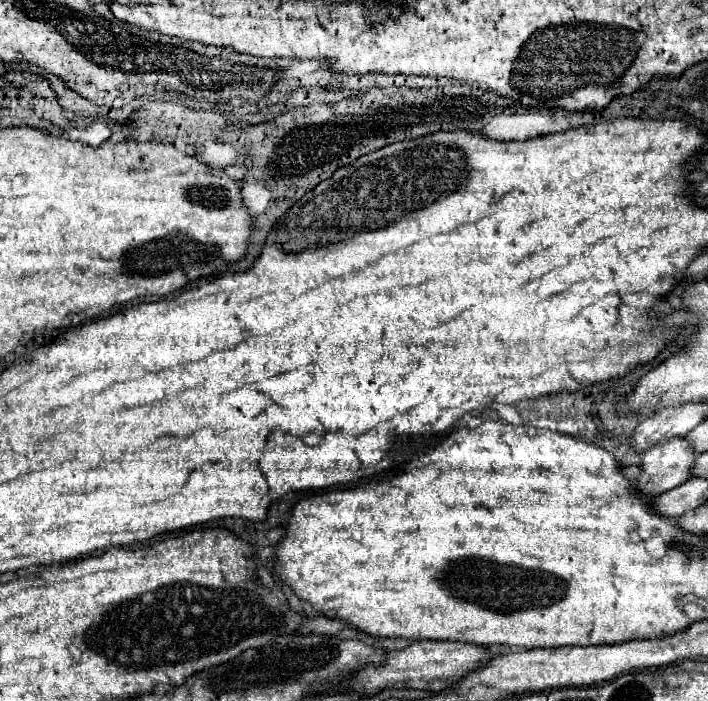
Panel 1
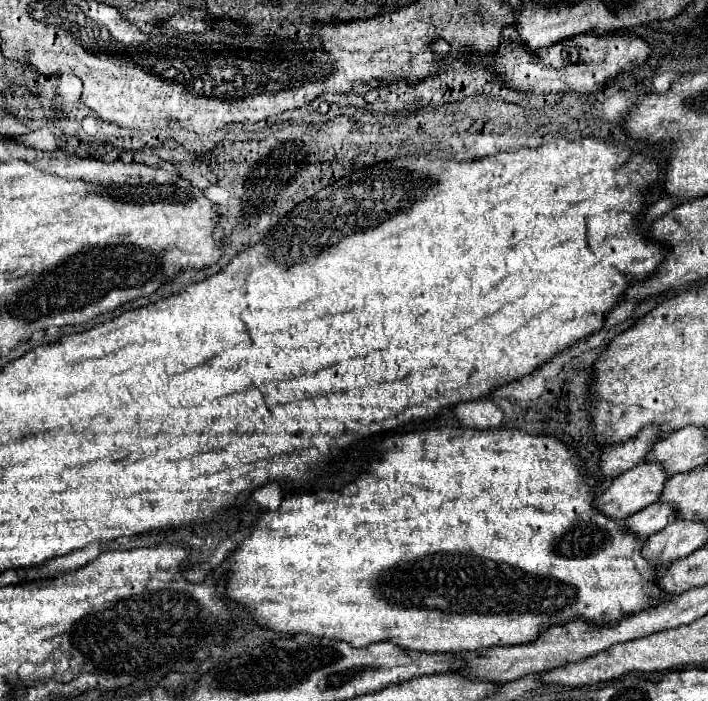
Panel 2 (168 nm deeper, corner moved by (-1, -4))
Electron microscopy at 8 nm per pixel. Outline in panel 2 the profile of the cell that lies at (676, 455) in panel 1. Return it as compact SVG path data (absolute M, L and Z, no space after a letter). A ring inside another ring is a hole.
M641 462L623 476L617 476L607 490L603 488L595 496L593 504L605 516L613 520L625 520L657 502L667 478L669 476L663 472L661 464Z

